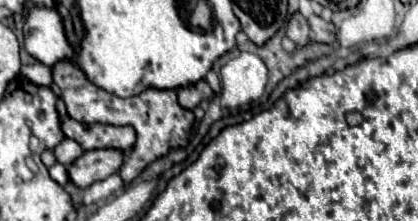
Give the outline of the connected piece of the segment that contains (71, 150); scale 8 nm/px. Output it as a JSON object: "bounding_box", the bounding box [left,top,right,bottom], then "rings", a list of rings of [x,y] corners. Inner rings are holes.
{"bounding_box":[53,138,83,166],"rings":[[[63,138],[61,144],[57,144],[57,148],[53,150],[57,162],[69,166],[73,164],[73,160],[77,160],[83,154],[83,148],[73,140],[73,138]]]}

